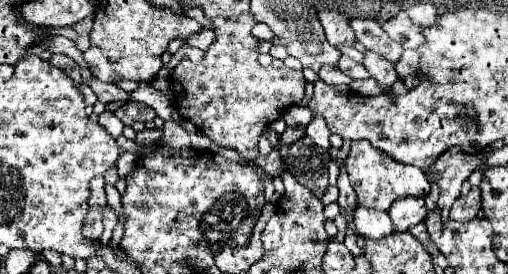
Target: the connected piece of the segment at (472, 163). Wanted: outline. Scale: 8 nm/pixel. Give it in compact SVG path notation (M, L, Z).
M484 148L478 154L464 154L460 150L448 150L426 170L428 182L440 186L438 208L440 208L440 218L444 222L448 220L448 210L452 202L460 196L462 182L468 180L468 176L476 168L480 168L478 156L486 156L486 154L492 154L492 148Z

